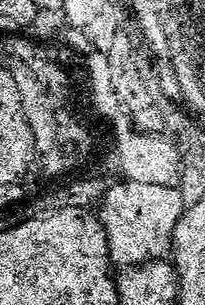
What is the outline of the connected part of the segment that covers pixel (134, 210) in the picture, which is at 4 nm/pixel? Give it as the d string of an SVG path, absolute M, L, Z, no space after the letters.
M116 181L105 192L97 213L107 233L107 245L112 263L134 265L146 262L148 259L162 259L172 249L171 237L175 231L177 220L183 214L185 201L178 185L151 184L149 182Z

